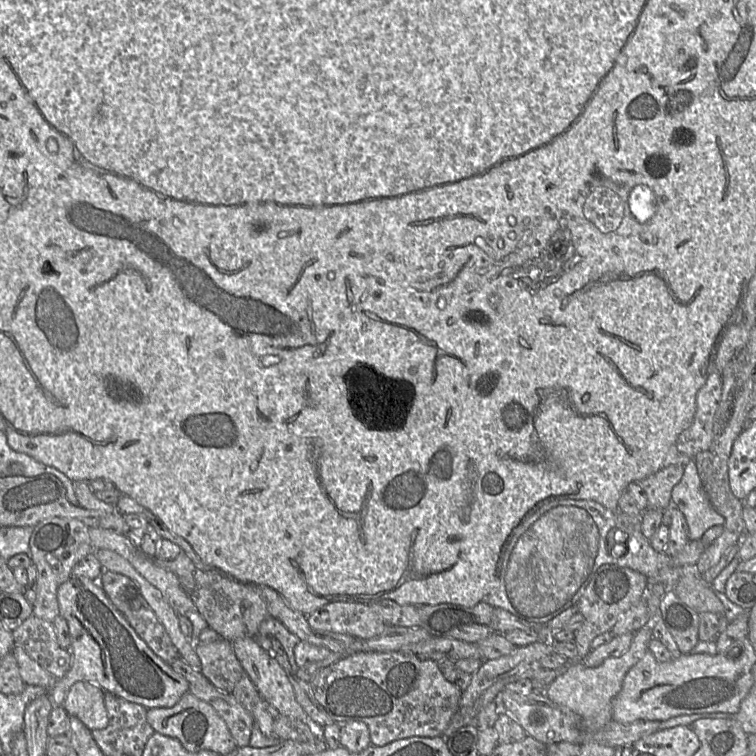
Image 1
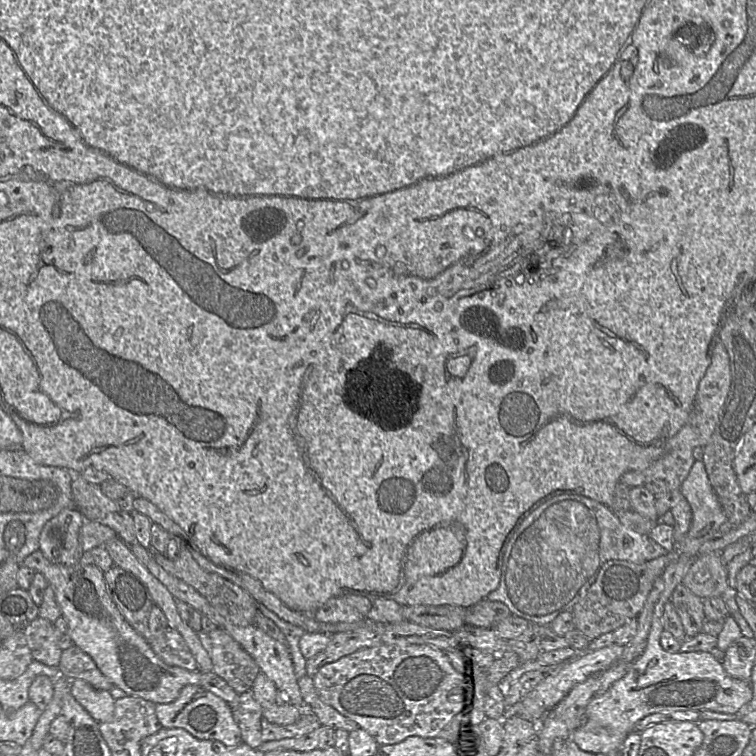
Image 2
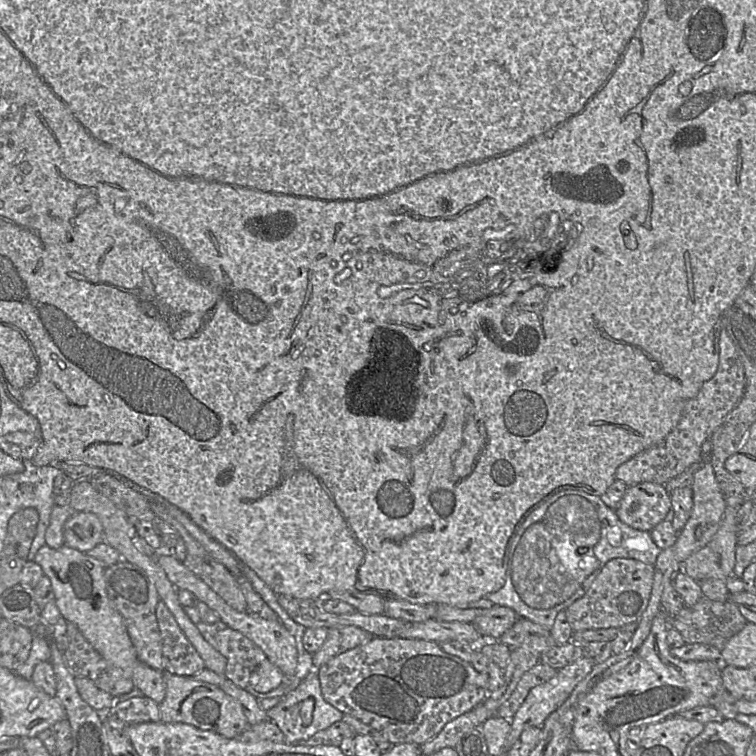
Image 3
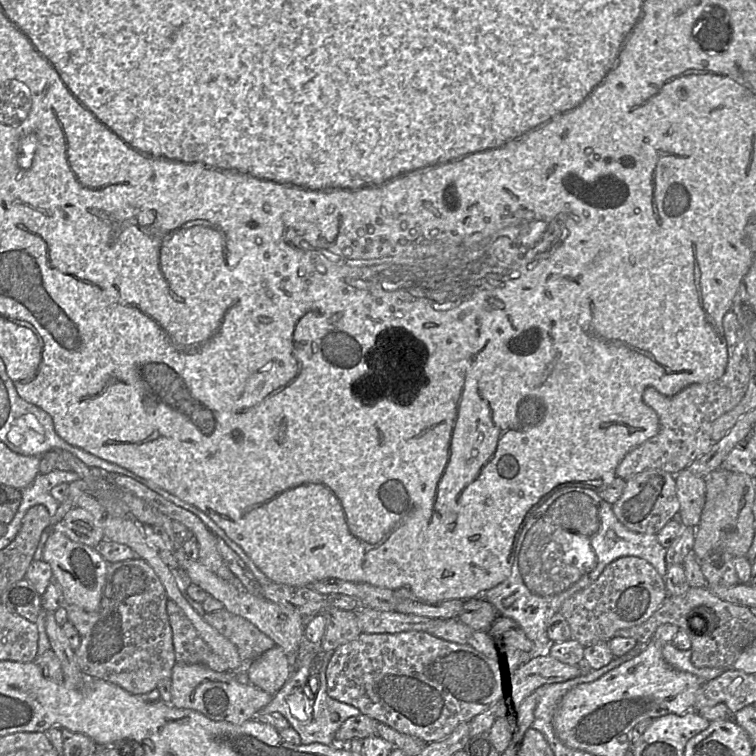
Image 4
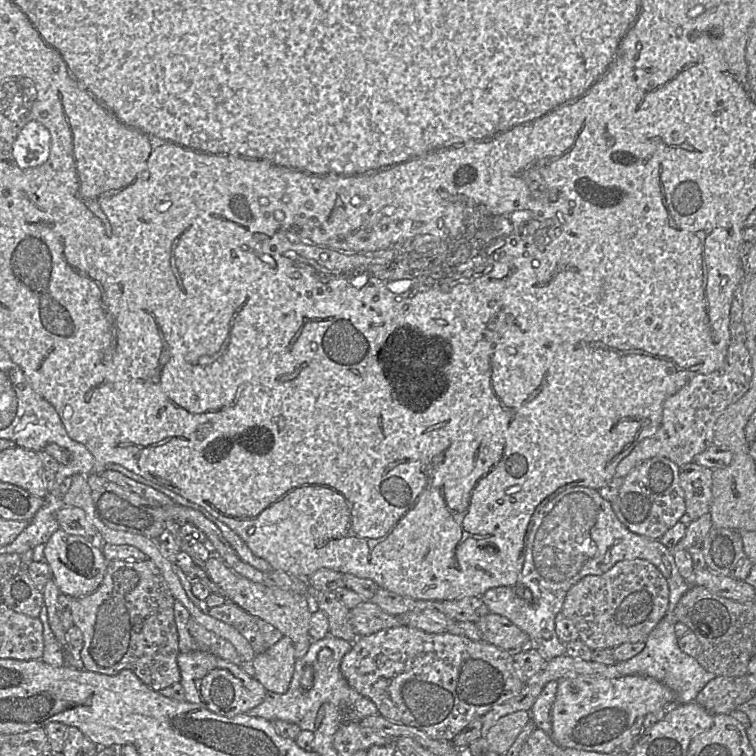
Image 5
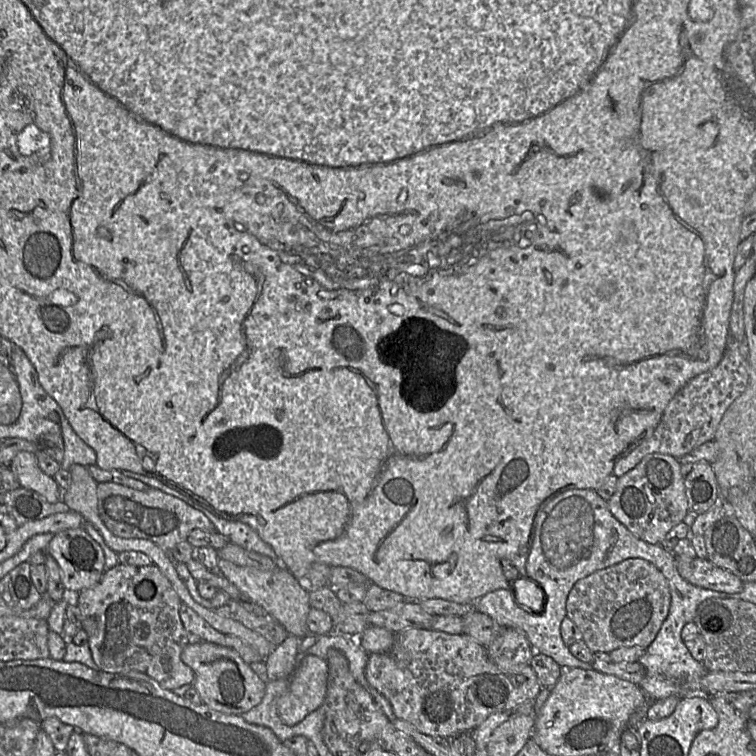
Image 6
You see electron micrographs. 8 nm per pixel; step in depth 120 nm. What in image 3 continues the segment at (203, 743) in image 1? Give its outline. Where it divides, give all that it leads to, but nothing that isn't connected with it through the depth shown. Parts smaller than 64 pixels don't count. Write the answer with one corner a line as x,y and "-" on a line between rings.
164,672
166,697
159,703
161,721
185,723
201,730
216,732
232,739
249,728
241,703
225,693
220,686
196,680
193,676
180,676

